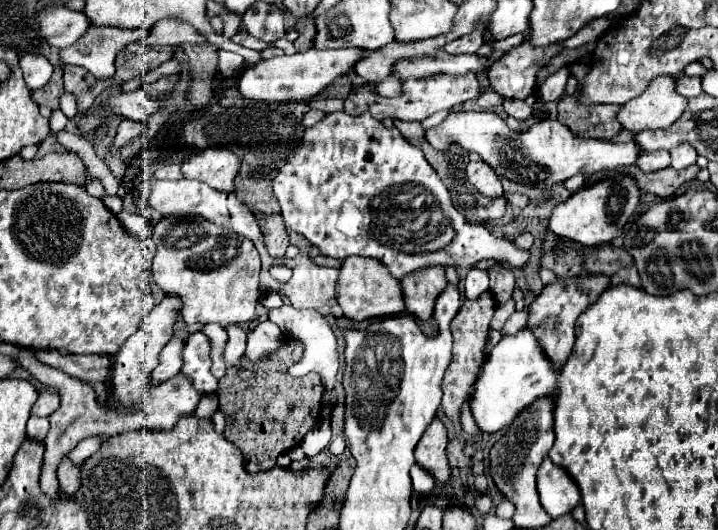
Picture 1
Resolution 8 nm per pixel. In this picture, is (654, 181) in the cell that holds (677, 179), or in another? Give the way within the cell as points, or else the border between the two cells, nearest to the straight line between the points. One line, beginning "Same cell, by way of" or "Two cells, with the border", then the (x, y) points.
Same cell, by way of (665, 177)

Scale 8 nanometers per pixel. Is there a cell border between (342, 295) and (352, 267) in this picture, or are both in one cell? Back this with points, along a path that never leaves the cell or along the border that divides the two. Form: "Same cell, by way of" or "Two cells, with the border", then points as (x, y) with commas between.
Same cell, by way of (343, 281)

